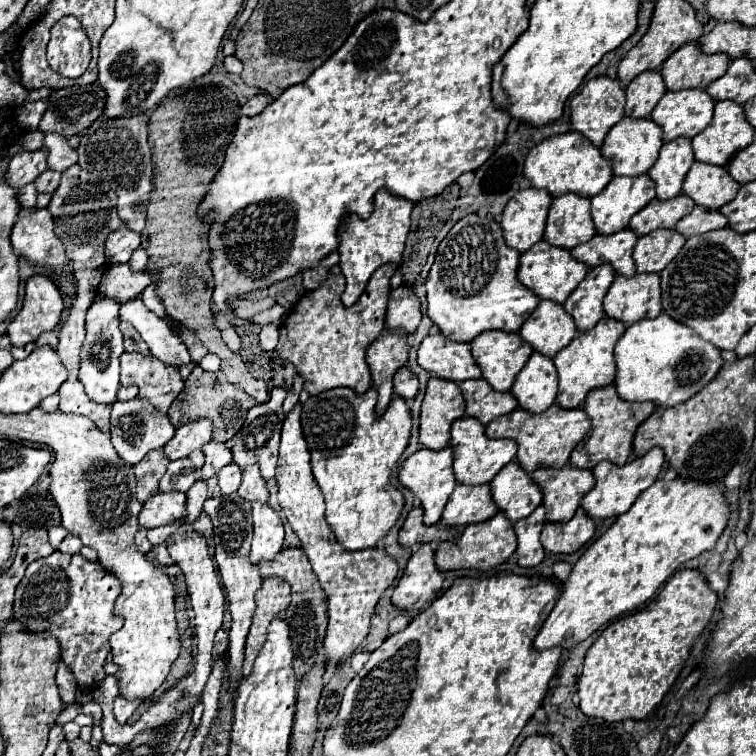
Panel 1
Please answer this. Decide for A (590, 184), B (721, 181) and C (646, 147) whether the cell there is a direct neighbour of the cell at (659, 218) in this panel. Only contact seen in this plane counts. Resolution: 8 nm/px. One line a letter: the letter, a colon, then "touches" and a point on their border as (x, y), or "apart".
A: apart
B: touches (689, 196)
C: apart

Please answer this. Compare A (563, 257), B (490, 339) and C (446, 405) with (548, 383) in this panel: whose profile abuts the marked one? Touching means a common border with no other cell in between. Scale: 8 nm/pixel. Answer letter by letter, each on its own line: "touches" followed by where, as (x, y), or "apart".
A: apart
B: touches (520, 370)
C: apart

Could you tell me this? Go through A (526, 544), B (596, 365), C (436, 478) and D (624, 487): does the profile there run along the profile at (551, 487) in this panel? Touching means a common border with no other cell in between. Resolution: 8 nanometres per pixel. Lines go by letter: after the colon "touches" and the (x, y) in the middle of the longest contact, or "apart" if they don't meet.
A: touches (544, 511)
B: apart
C: apart
D: touches (590, 488)

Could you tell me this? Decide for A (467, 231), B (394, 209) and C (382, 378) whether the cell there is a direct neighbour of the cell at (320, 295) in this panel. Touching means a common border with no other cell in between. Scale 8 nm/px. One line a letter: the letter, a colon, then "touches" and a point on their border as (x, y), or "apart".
A: apart
B: touches (363, 289)
C: touches (365, 359)

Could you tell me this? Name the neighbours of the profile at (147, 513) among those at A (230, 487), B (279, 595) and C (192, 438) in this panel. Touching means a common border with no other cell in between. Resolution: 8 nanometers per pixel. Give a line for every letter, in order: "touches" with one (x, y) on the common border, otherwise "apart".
A: apart
B: apart
C: apart

